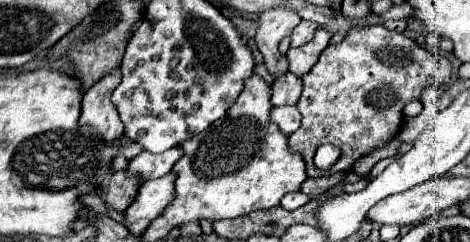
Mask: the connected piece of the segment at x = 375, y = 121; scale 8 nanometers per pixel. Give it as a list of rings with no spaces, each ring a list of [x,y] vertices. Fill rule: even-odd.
[[[364,25],[358,29],[354,27],[346,33],[346,37],[340,43],[328,45],[320,53],[320,59],[310,69],[310,73],[302,77],[304,91],[296,105],[298,111],[302,113],[302,125],[296,133],[288,137],[288,147],[292,153],[302,155],[302,159],[306,161],[308,177],[352,171],[358,159],[384,147],[390,139],[396,137],[404,121],[402,109],[408,101],[420,99],[422,91],[430,85],[450,85],[450,75],[452,75],[452,65],[444,55],[432,55],[424,47],[418,47],[410,37],[396,31],[388,31],[384,25]],[[324,143],[330,143],[340,149],[338,163],[328,171],[320,171],[312,163],[316,149]]]

